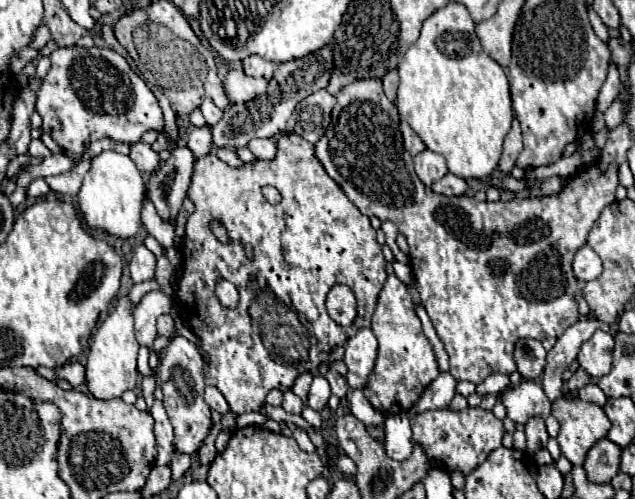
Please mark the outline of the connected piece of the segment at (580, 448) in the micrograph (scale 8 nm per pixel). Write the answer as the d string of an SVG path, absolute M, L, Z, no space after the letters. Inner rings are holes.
M558 397L552 403L552 415L558 419L560 423L560 433L558 433L558 443L562 449L562 455L572 463L572 465L582 465L586 459L586 453L590 451L590 447L604 439L608 435L608 429L612 427L612 423L608 421L608 415L604 413L604 409L600 405L592 405L588 401L582 401L578 397Z

